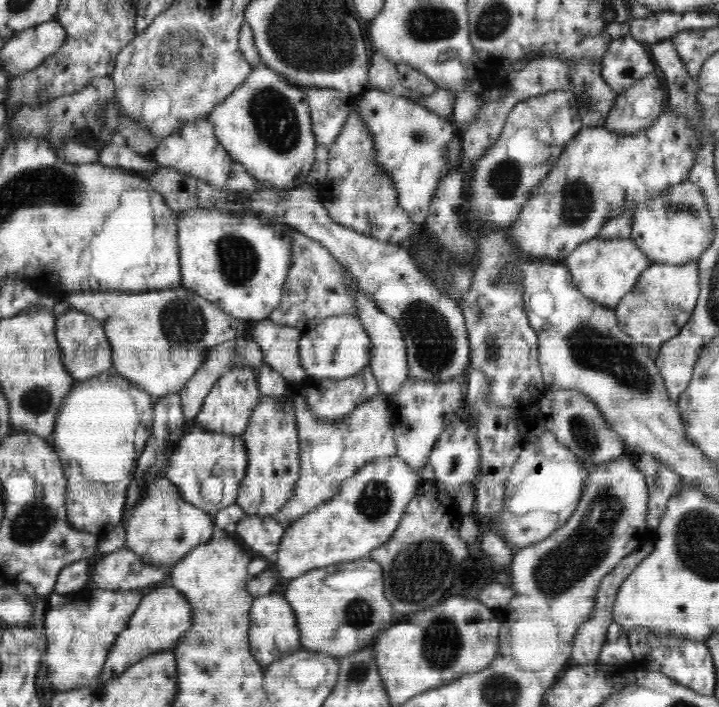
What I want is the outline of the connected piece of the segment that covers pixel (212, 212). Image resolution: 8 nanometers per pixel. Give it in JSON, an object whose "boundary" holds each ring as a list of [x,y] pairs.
{"boundary":[[[192,208],[177,220],[180,256],[180,286],[196,292],[234,318],[266,320],[278,306],[292,256],[292,239],[284,226],[255,215],[226,213],[221,208]]]}

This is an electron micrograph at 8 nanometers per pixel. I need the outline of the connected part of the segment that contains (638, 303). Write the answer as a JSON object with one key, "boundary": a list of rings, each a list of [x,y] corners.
{"boundary":[[[697,262],[678,265],[653,263],[642,272],[632,291],[615,306],[618,328],[646,347],[656,360],[662,344],[676,336],[690,320],[701,292],[699,283]]]}

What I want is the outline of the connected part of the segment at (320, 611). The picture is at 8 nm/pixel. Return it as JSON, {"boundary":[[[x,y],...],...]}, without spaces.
{"boundary":[[[362,557],[353,561],[337,563],[342,570],[358,570],[360,574],[372,574],[374,584],[358,588],[358,590],[336,590],[326,584],[330,578],[332,566],[320,567],[306,572],[290,582],[286,588],[286,600],[290,603],[296,615],[296,624],[300,631],[300,644],[308,651],[326,653],[333,657],[343,657],[366,646],[372,646],[373,641],[381,631],[394,623],[396,612],[384,594],[383,570],[380,563]]]}

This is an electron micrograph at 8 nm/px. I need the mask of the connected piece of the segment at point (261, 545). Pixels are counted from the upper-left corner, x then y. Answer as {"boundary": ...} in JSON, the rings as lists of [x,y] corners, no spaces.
{"boundary":[[[266,515],[246,516],[237,522],[234,537],[250,554],[264,557],[270,564],[278,556],[278,544],[285,528],[275,519]]]}

